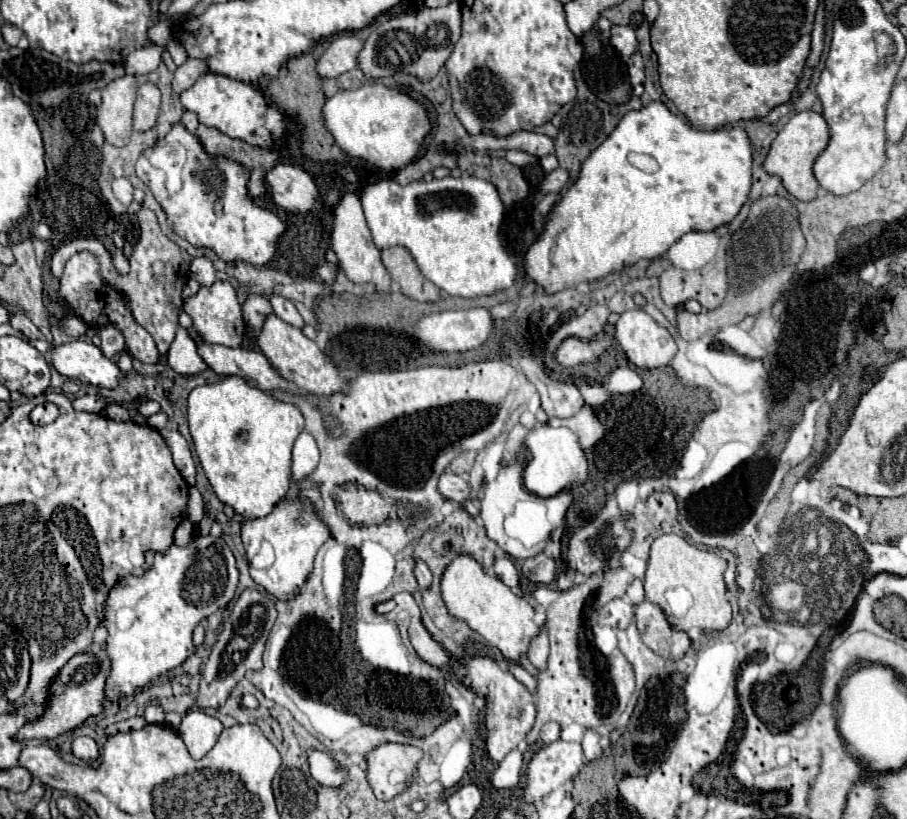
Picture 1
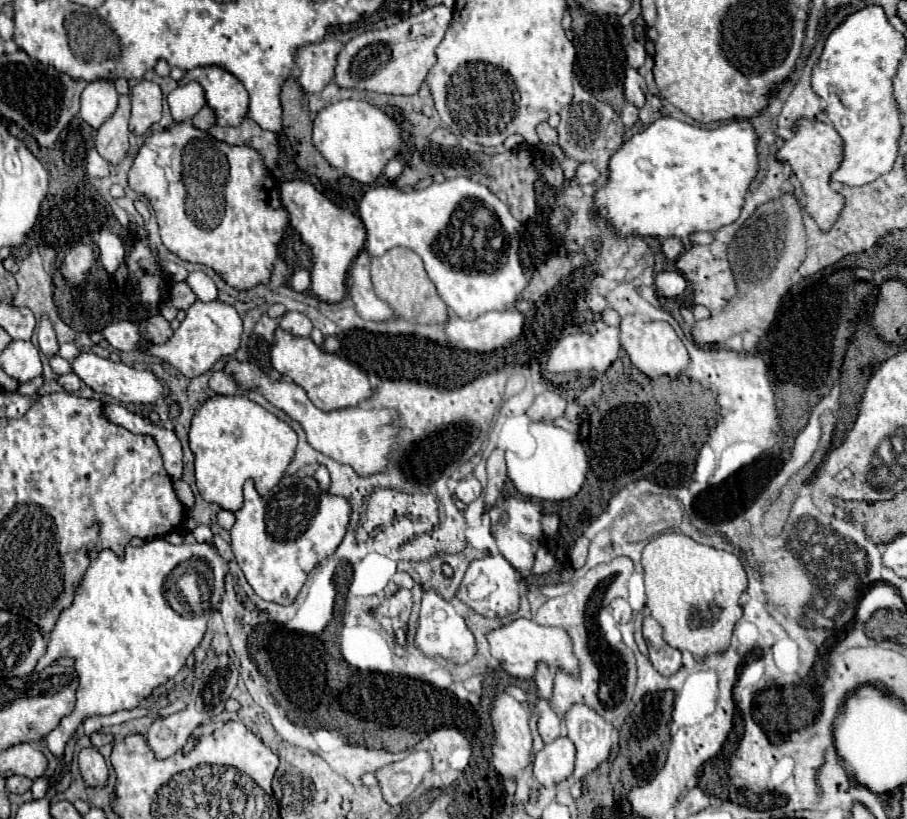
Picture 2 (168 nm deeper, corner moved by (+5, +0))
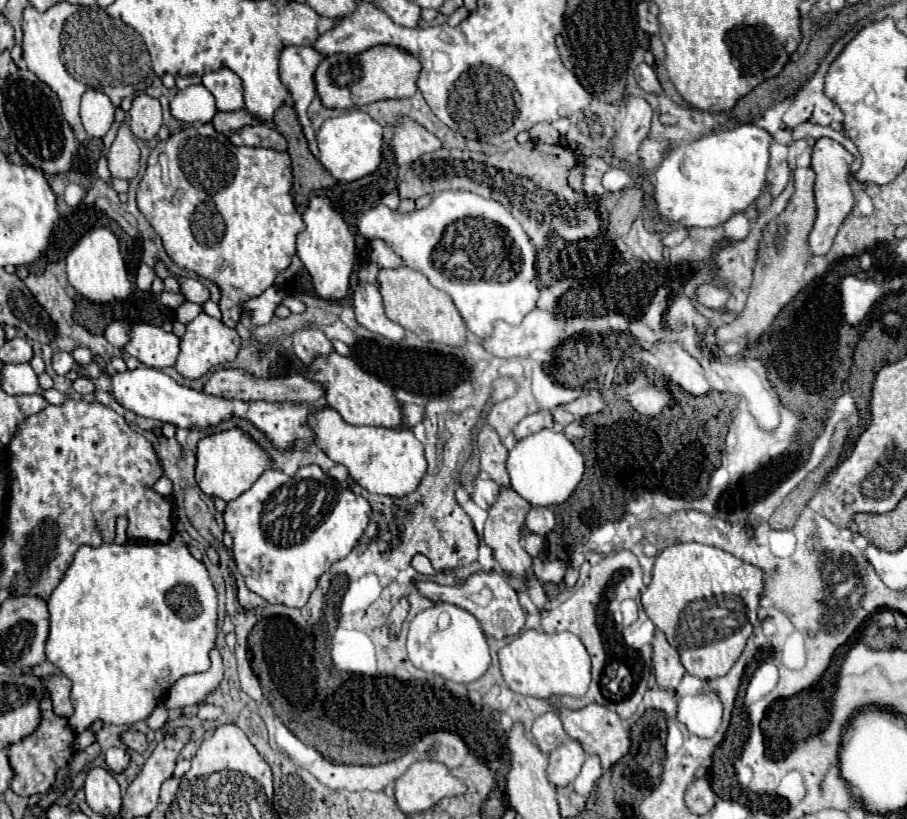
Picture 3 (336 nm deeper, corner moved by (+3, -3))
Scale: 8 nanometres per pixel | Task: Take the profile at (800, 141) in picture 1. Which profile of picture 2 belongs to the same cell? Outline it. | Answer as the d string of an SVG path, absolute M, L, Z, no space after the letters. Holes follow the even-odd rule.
M801 119L795 131L795 137L785 141L777 157L793 167L793 173L797 175L805 193L805 211L815 219L815 223L823 233L829 231L845 207L843 195L833 187L829 187L831 173L837 171L843 161L843 139L835 131L835 127L817 119Z

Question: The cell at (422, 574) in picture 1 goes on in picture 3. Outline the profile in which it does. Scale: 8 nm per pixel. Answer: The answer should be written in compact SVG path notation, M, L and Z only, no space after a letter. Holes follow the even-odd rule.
M435 602L431 608L415 616L407 634L407 652L419 670L431 674L435 672L447 680L463 684L481 678L491 662L489 646L477 618L467 610L447 602Z

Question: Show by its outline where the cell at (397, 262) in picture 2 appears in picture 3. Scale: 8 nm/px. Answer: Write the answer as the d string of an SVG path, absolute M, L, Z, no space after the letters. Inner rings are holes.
M401 266L401 268L381 268L377 276L377 286L383 296L383 306L387 316L401 324L405 330L415 332L423 340L443 342L451 346L461 346L465 342L467 328L463 324L463 318L459 316L453 300L439 288L431 286L431 282L413 268Z

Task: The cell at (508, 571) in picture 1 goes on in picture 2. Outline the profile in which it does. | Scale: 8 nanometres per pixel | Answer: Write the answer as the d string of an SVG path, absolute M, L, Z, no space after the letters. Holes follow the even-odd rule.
M487 555L487 557L481 557L481 559L475 559L455 597L467 605L471 611L483 615L483 617L489 617L489 619L501 619L501 617L509 617L509 615L515 615L519 611L519 597L521 597L521 583L517 579L517 571L513 569L513 565L509 565L509 561L503 557L503 555Z

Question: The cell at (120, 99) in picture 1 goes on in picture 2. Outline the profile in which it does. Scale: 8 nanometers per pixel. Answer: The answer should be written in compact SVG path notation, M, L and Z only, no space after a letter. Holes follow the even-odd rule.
M121 95L119 107L113 113L113 117L105 121L95 133L95 147L99 155L111 165L121 163L129 151L129 115L131 115L129 111L131 111L131 97Z

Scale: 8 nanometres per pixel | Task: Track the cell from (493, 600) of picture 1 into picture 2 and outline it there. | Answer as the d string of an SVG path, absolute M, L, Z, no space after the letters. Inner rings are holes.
M515 619L513 623L499 627L487 635L487 641L491 645L491 655L501 663L503 671L517 679L535 679L537 665L543 663L551 671L565 671L573 677L579 675L579 659L573 653L571 637L561 627L541 627L535 621L529 619Z

